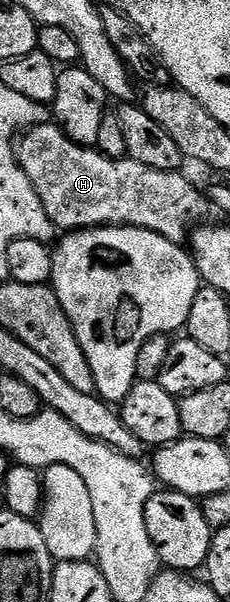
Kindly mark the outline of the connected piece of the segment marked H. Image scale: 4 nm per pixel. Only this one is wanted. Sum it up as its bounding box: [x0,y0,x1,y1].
[16,123,208,243]

